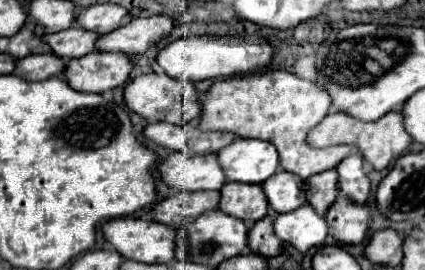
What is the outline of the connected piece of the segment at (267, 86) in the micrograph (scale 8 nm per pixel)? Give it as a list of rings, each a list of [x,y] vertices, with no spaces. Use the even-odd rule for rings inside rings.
[[[269,70],[269,72],[257,72],[243,78],[229,78],[215,82],[211,90],[201,98],[203,100],[203,114],[199,118],[199,126],[203,130],[227,130],[241,138],[257,138],[271,142],[279,152],[279,164],[287,172],[295,172],[301,178],[309,178],[313,174],[325,172],[335,168],[345,156],[357,152],[357,146],[327,146],[327,148],[313,148],[307,144],[307,134],[311,128],[315,128],[325,116],[331,106],[331,96],[317,84],[303,80],[287,70]]]

